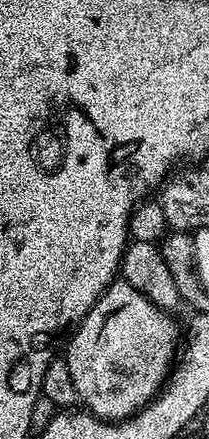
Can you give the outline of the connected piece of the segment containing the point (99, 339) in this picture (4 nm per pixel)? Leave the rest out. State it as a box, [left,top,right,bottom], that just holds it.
[65,279,181,421]

